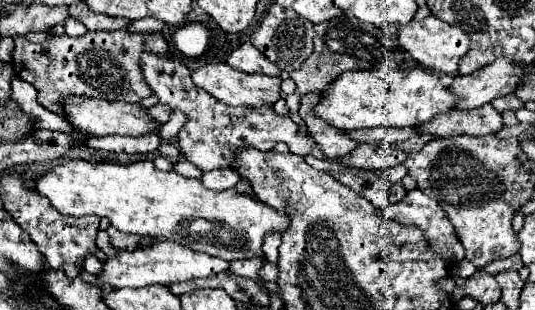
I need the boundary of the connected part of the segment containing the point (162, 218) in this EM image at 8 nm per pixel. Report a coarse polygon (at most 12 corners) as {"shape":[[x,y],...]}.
{"shape":[[73,159],[33,187],[225,261],[263,255],[285,213],[155,169]]}

